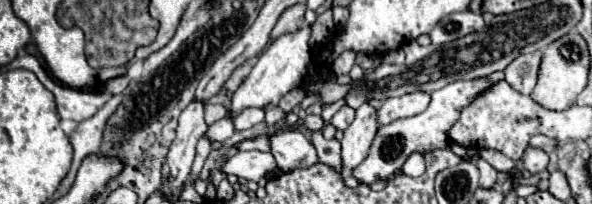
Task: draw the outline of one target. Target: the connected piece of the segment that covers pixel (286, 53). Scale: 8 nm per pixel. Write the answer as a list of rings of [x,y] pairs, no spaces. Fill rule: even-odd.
[[[304,24],[300,30],[290,32],[290,34],[282,34],[280,38],[276,38],[258,58],[258,62],[254,64],[252,72],[248,74],[248,78],[240,84],[240,88],[234,92],[232,102],[230,102],[230,114],[218,122],[214,122],[208,128],[208,140],[228,140],[234,134],[234,124],[232,118],[242,112],[244,108],[256,106],[256,108],[268,108],[268,106],[278,106],[280,98],[286,96],[290,90],[298,88],[302,82],[302,76],[306,74],[306,64],[310,64],[310,34],[312,34],[312,24]]]

